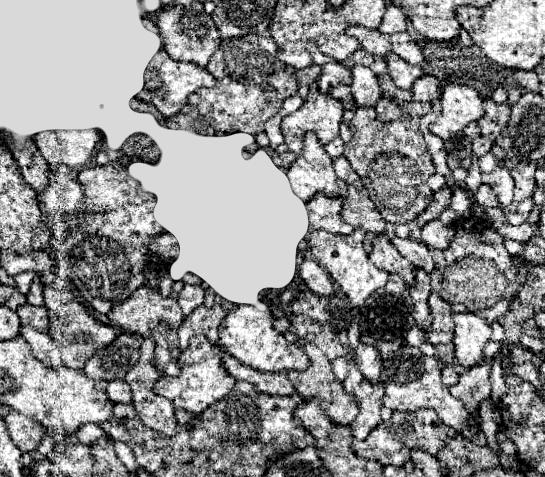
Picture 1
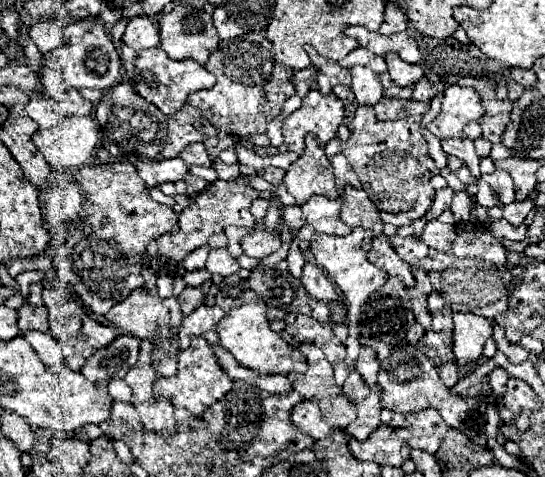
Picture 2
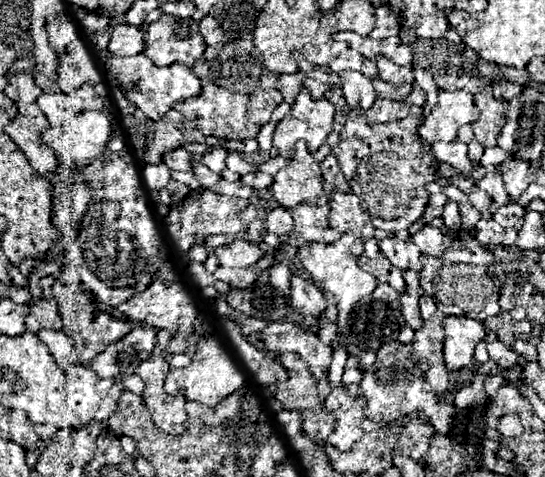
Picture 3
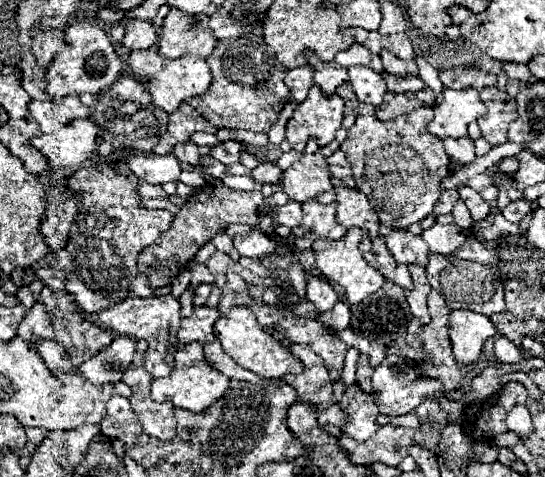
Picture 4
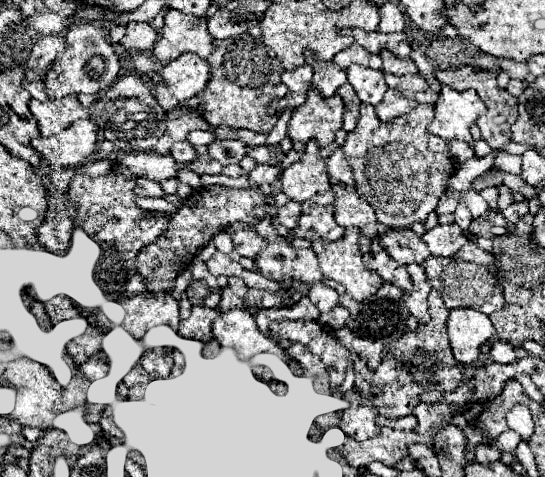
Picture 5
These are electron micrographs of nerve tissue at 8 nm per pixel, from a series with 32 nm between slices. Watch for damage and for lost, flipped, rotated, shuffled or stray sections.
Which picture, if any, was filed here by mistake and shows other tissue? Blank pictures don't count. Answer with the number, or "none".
none

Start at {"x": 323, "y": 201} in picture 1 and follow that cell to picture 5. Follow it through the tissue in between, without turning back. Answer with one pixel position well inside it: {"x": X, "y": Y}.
{"x": 318, "y": 222}

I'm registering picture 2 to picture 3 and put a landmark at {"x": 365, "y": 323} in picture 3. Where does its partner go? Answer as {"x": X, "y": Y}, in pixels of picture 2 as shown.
{"x": 375, "y": 318}

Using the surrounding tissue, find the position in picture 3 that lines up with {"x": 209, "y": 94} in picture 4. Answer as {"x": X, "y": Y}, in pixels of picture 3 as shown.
{"x": 196, "y": 101}

